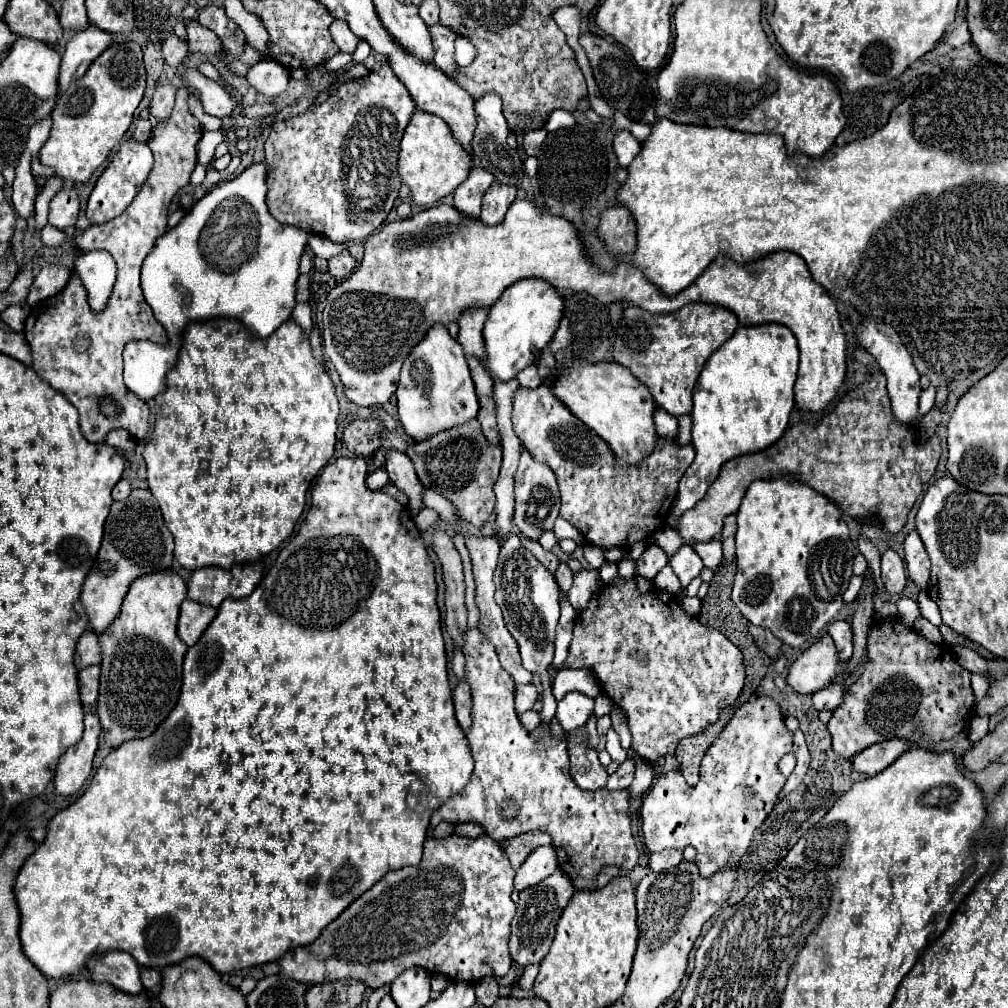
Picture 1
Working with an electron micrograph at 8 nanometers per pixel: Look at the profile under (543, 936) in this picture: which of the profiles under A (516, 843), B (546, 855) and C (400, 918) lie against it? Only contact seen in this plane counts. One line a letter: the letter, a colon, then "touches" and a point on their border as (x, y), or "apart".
A: apart
B: touches (540, 882)
C: touches (509, 936)

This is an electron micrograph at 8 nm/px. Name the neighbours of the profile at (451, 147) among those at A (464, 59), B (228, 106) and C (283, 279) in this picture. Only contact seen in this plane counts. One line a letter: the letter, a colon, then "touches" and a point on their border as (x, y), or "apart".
A: apart
B: apart
C: apart

